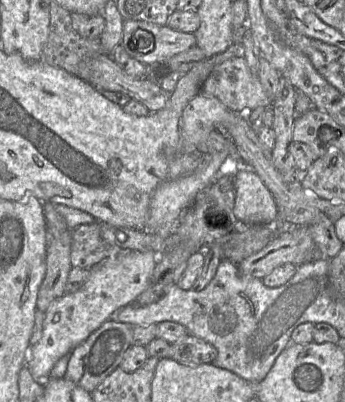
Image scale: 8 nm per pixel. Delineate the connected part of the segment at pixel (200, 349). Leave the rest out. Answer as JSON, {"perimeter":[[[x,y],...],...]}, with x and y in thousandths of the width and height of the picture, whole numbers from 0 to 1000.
{"perimeter":[[[542,833],[496,858],[493,891],[548,910],[614,905],[632,881],[617,858],[559,833]]]}

